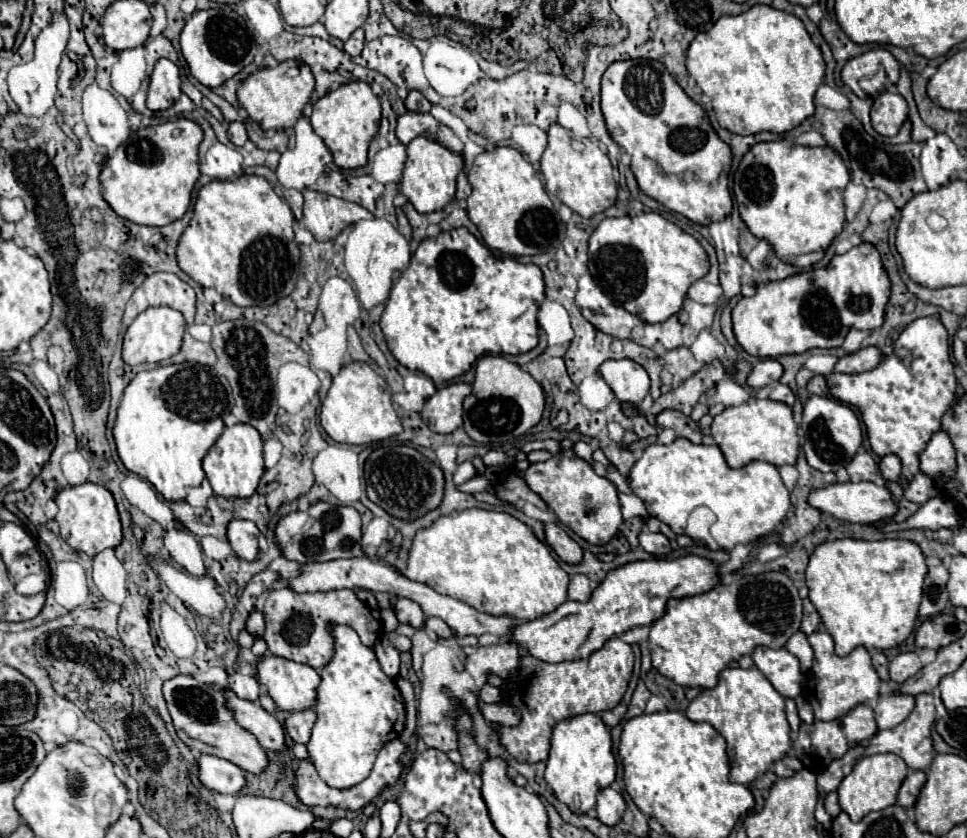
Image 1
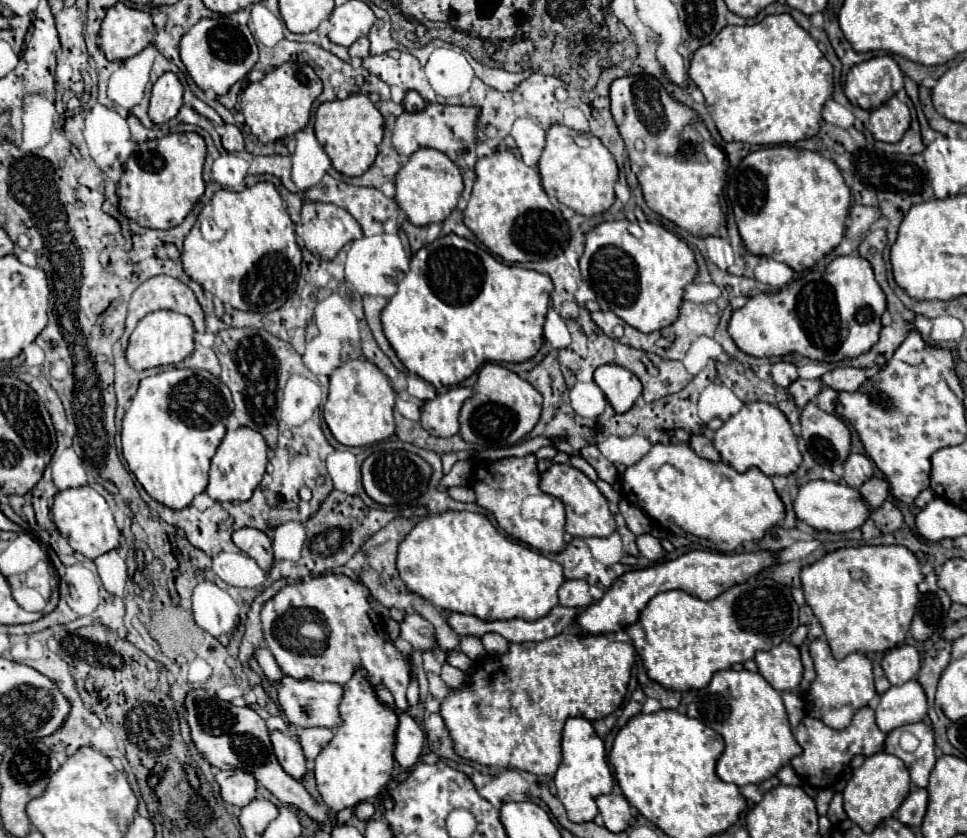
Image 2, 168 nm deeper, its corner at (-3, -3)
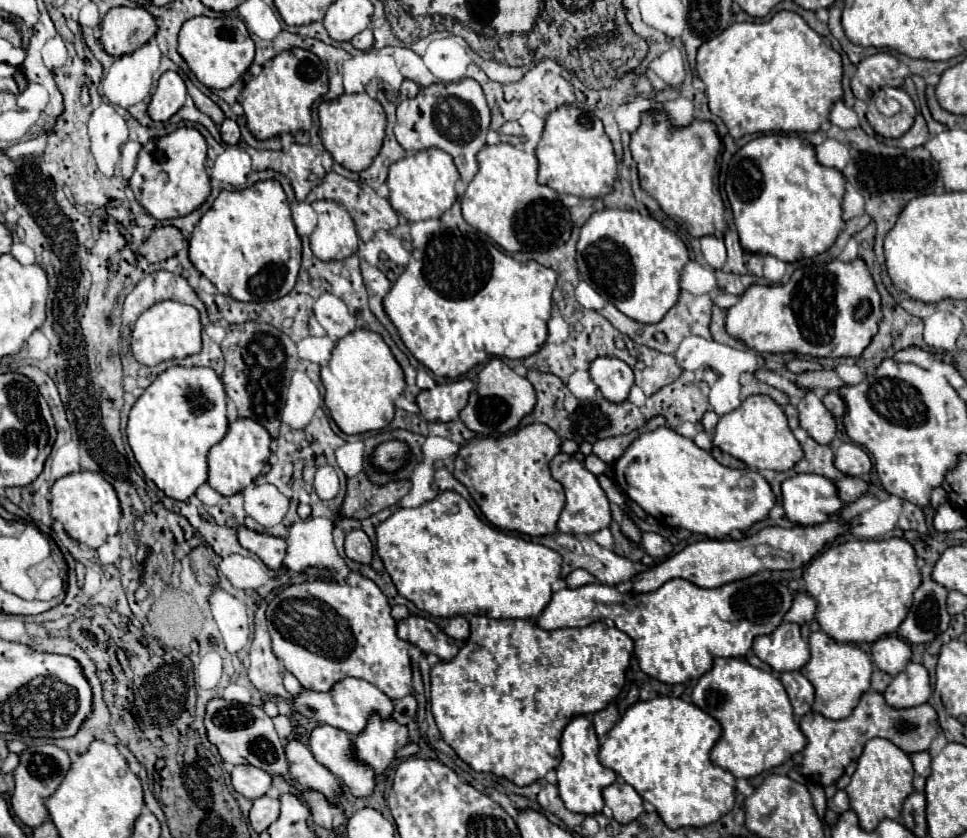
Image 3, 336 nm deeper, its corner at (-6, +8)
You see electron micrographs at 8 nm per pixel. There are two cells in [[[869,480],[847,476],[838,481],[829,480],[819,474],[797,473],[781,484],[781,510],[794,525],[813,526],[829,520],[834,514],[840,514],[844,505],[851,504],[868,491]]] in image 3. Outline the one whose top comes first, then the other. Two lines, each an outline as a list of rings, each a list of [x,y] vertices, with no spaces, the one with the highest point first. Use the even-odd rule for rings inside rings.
[[[797,473],[781,484],[781,510],[794,525],[813,526],[829,520],[834,514],[840,514],[844,504],[836,496],[835,483],[819,474]]]
[[[844,475],[841,480],[834,481],[834,483],[836,496],[839,496],[840,503],[844,505],[851,504],[857,498],[865,495],[870,486],[870,482],[867,479],[847,475]]]

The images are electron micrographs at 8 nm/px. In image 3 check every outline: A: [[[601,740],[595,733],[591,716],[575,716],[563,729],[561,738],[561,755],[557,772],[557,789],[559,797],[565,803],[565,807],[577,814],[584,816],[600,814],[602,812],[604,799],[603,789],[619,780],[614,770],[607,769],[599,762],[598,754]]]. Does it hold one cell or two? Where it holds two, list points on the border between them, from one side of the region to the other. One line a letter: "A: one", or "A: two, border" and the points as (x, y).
A: one

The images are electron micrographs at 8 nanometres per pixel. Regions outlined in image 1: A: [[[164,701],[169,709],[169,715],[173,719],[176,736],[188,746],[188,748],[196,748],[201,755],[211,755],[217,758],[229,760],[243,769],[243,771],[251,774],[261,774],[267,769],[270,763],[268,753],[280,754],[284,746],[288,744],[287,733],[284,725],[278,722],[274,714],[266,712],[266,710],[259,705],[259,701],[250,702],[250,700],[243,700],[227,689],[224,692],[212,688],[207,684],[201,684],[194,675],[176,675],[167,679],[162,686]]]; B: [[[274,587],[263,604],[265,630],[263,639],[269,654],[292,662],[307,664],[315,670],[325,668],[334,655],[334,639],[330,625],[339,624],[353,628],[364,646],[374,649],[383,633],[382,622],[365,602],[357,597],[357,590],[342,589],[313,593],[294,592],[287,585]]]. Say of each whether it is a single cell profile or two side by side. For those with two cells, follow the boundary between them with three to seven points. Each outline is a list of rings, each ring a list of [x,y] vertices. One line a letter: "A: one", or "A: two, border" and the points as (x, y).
A: two, border (223, 692), (225, 703), (232, 711), (234, 719), (256, 739), (267, 753)
B: one

